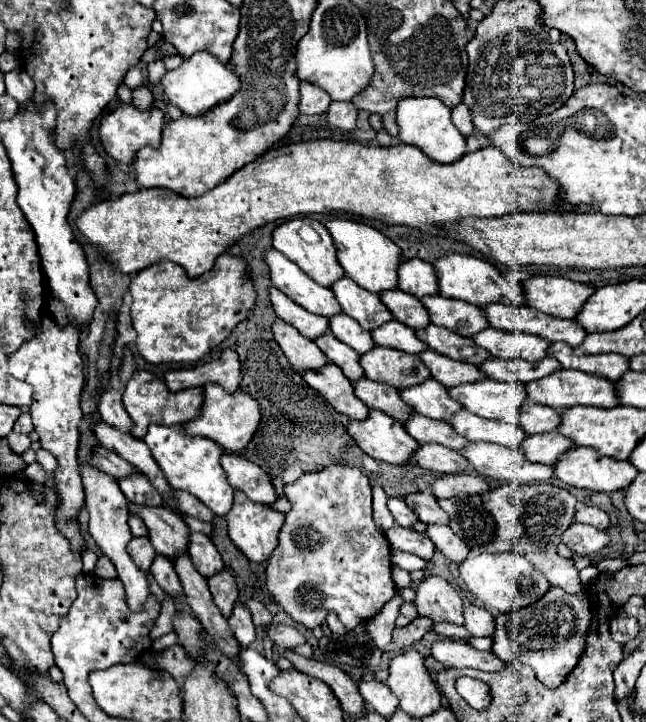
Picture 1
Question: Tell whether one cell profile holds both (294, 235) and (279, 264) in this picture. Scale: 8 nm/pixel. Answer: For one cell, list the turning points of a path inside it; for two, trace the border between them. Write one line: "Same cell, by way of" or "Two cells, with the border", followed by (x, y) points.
Two cells, with the border (273, 249), (279, 250), (288, 260), (297, 264), (314, 282), (317, 282), (320, 286), (331, 288)

